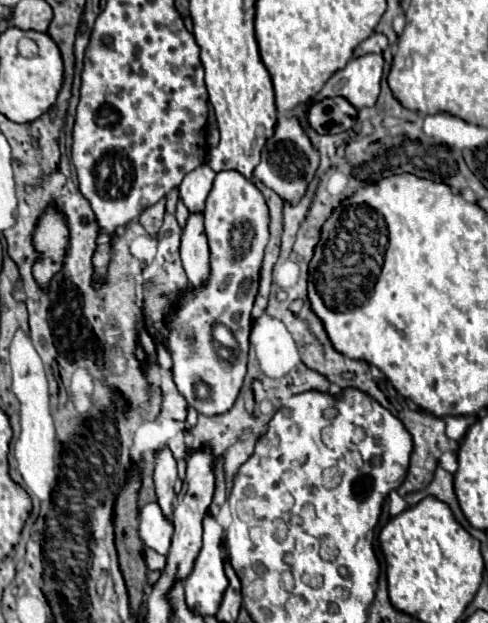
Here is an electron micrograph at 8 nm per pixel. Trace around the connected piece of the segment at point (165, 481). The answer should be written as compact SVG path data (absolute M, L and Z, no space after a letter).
M164 448L160 454L156 454L156 470L154 470L154 482L156 482L156 496L158 504L166 516L166 520L172 520L172 500L176 496L174 482L178 480L176 474L176 460L168 448Z

